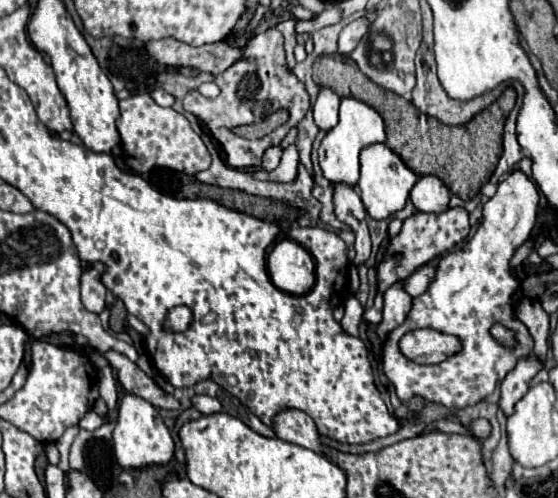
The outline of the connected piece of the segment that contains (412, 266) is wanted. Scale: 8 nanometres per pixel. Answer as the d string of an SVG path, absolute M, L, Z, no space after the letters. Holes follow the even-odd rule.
M449 208L447 212L441 214L423 214L417 212L411 218L407 218L403 222L403 230L399 232L397 238L393 238L387 246L387 254L385 260L379 264L379 272L377 272L377 282L379 282L379 292L375 296L375 306L371 310L365 310L363 318L377 326L381 322L381 310L383 310L383 292L395 284L395 282L405 282L419 266L427 264L431 258L453 250L457 244L461 244L467 236L469 236L469 214L465 208ZM395 254L403 254L403 258L395 258Z

